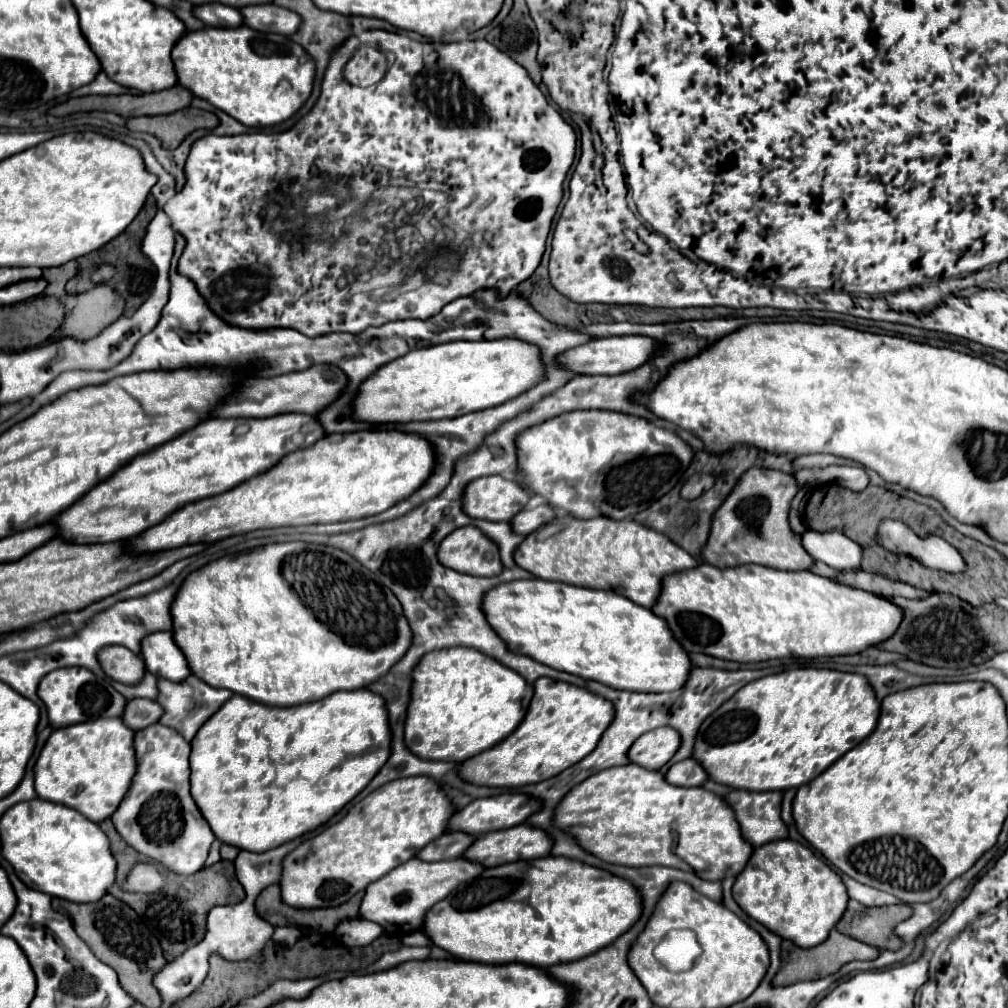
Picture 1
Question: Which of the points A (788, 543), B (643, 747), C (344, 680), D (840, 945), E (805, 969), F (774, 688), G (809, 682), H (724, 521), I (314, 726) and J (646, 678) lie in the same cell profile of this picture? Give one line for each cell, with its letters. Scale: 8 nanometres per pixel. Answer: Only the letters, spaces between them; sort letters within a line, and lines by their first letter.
A H
B
C
D E
F G
I
J

